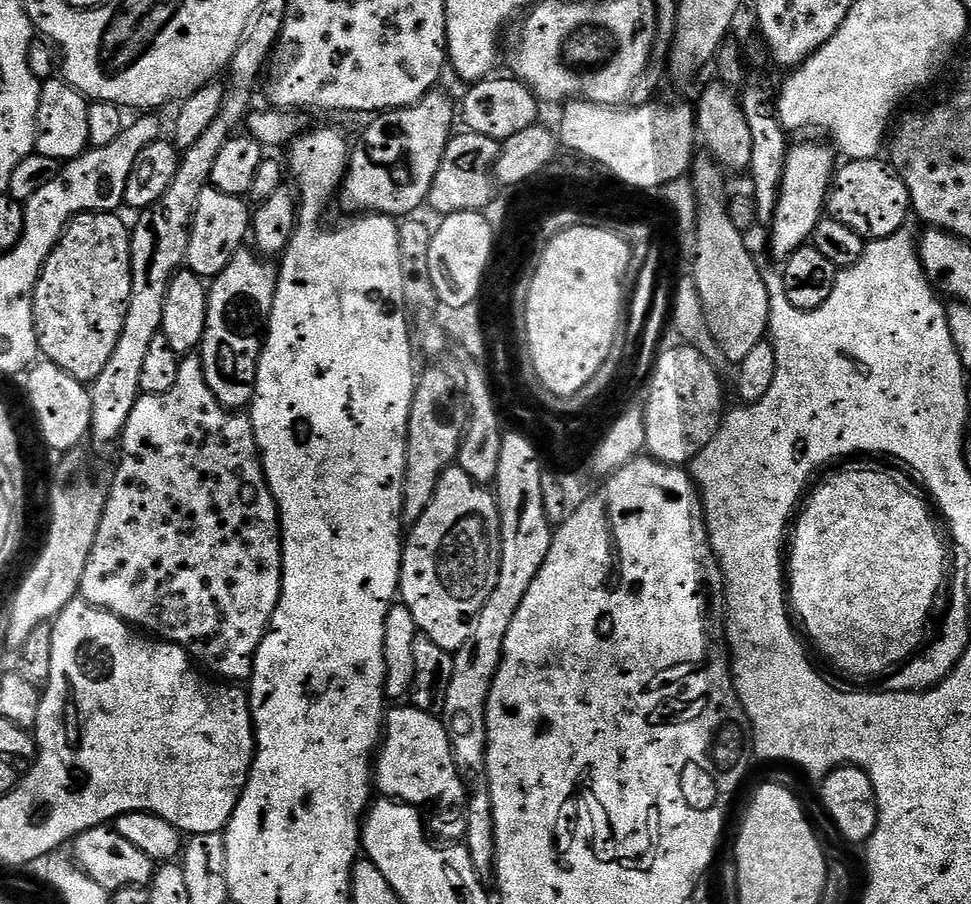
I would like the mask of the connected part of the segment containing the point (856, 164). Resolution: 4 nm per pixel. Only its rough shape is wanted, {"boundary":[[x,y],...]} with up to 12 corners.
{"boundary":[[883,159],[837,167],[826,212],[869,241],[905,227],[912,199]]}

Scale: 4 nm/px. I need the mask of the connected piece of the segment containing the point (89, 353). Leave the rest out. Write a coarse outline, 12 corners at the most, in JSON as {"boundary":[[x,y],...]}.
{"boundary":[[116,214],[64,229],[32,296],[43,359],[106,370],[132,293]]}

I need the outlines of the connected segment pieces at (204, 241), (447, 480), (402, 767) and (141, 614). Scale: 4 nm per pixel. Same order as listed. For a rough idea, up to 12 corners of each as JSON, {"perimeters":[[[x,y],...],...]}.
{"perimeters":[[[202,190],[187,271],[214,278],[250,236],[241,197]],[[448,468],[407,533],[399,599],[466,646],[499,569],[495,495]],[[387,713],[379,795],[426,810],[433,837],[468,825],[466,789],[440,716]],[[141,394],[79,595],[247,681],[282,582],[251,419]]]}

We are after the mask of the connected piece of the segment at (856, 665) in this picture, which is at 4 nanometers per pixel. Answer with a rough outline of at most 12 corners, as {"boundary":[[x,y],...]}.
{"boundary":[[852,468],[799,509],[806,634],[874,673],[916,644],[933,509]]}

